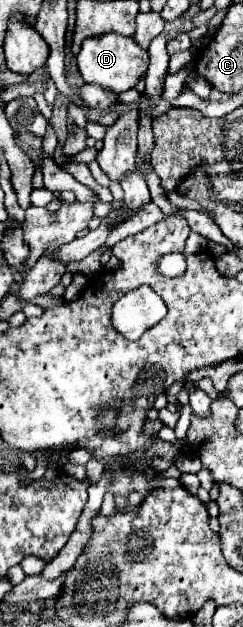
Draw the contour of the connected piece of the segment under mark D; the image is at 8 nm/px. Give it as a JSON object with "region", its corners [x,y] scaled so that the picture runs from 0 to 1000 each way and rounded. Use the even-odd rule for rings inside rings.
{"region":[[[469,53],[354,62],[313,94],[321,94],[321,110],[337,116],[337,126],[354,132],[403,132],[477,148],[543,142],[584,123],[601,123],[609,113],[609,81],[584,78],[543,59],[469,56]]]}

